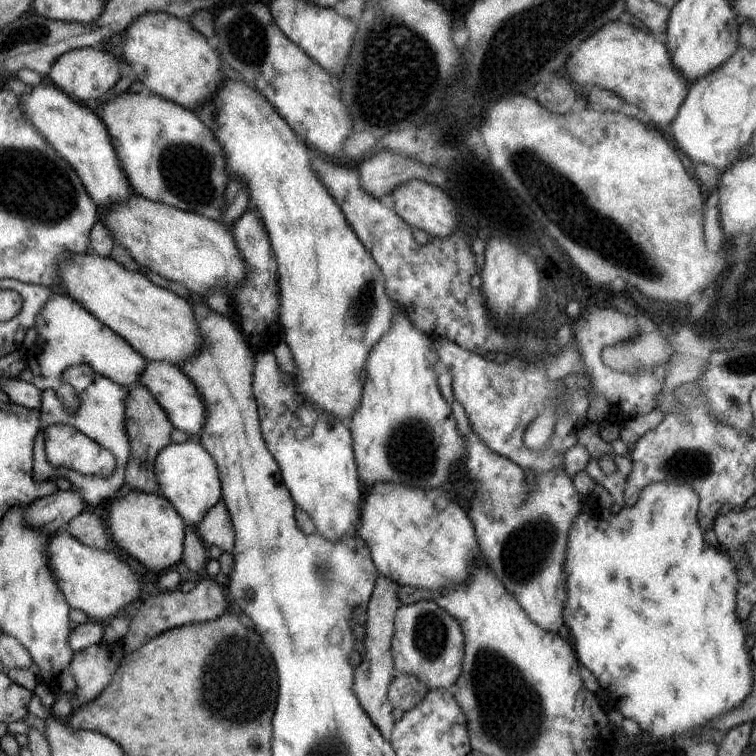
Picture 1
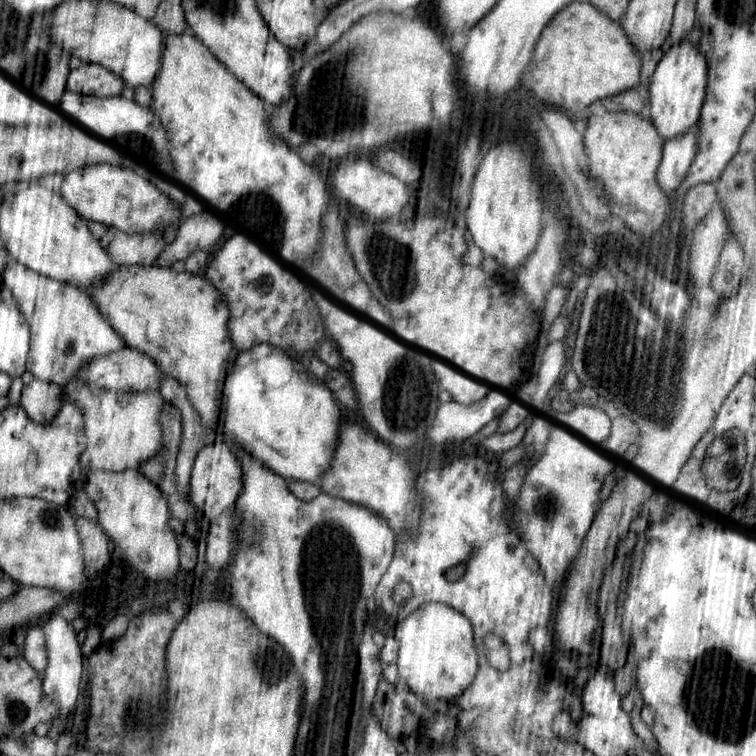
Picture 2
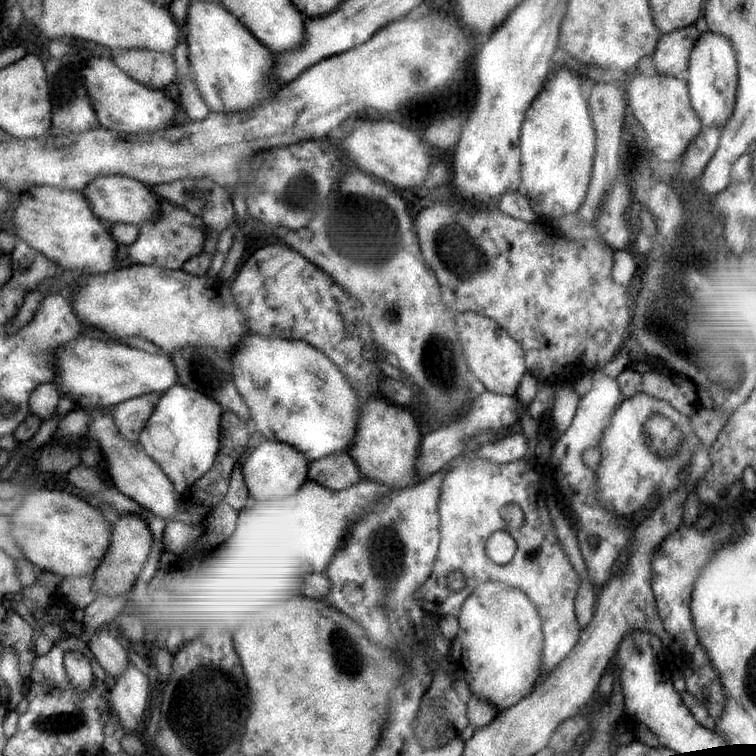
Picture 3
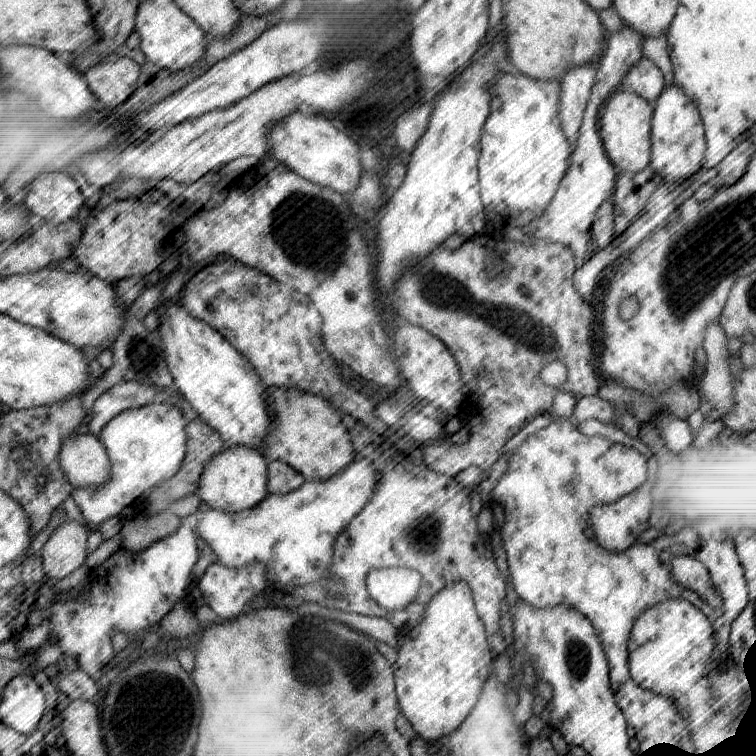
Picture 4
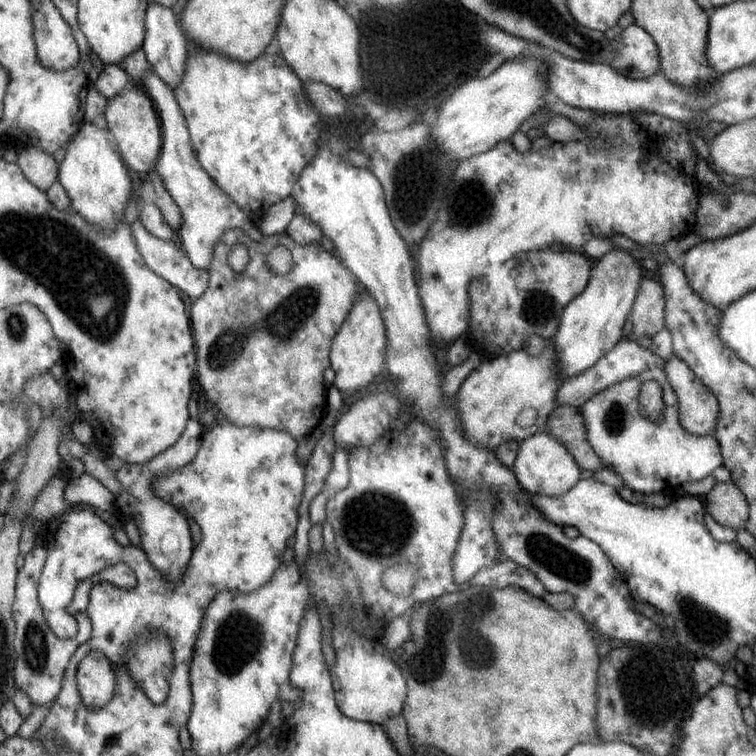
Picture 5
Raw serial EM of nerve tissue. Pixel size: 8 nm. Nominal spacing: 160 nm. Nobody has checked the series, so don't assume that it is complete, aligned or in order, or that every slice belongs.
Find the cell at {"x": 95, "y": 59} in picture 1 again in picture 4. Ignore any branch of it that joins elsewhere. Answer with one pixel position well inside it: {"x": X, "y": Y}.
{"x": 115, "y": 82}

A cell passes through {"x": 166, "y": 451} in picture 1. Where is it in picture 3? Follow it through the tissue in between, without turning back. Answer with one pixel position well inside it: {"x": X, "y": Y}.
{"x": 274, "y": 471}

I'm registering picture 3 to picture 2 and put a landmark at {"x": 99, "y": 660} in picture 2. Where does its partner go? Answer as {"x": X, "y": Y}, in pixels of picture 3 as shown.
{"x": 157, "y": 657}

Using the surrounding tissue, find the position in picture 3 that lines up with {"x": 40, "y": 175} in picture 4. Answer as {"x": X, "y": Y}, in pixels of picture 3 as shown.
{"x": 81, "y": 172}

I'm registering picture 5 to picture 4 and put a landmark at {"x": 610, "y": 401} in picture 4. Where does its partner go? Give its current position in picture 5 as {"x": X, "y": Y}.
{"x": 175, "y": 405}

